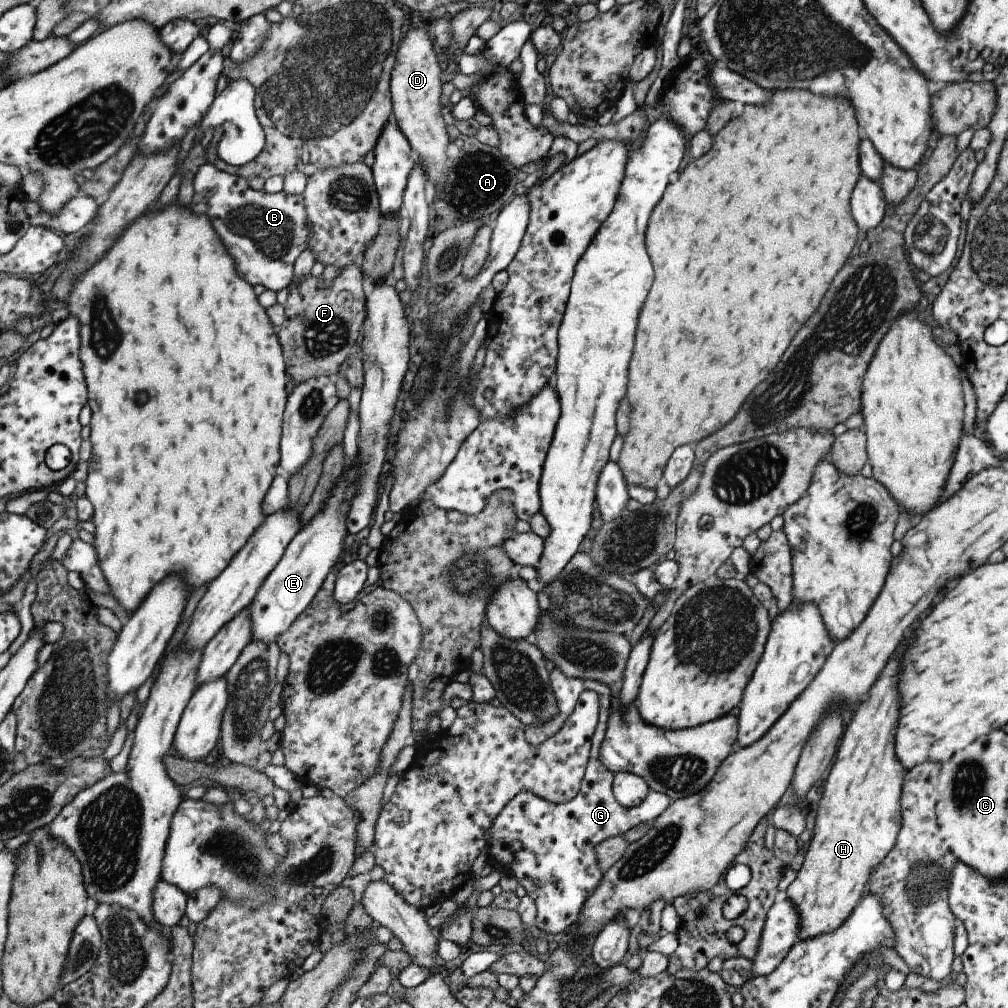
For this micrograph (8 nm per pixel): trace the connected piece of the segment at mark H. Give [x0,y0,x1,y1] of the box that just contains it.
[785,646,905,942]

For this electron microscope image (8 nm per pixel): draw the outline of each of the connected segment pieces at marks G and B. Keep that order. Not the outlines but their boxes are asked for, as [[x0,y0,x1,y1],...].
[[482,667,671,940],[187,163,310,293]]

